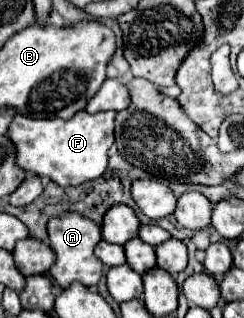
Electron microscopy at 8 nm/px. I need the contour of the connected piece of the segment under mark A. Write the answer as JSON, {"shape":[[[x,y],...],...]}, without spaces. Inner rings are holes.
{"shape":[[[67,211],[59,217],[53,217],[47,223],[47,235],[49,235],[51,249],[57,253],[57,261],[51,267],[51,275],[61,287],[69,287],[73,281],[79,281],[85,287],[93,287],[99,283],[103,275],[103,263],[93,255],[93,249],[101,241],[101,227],[95,221],[75,211]]]}

